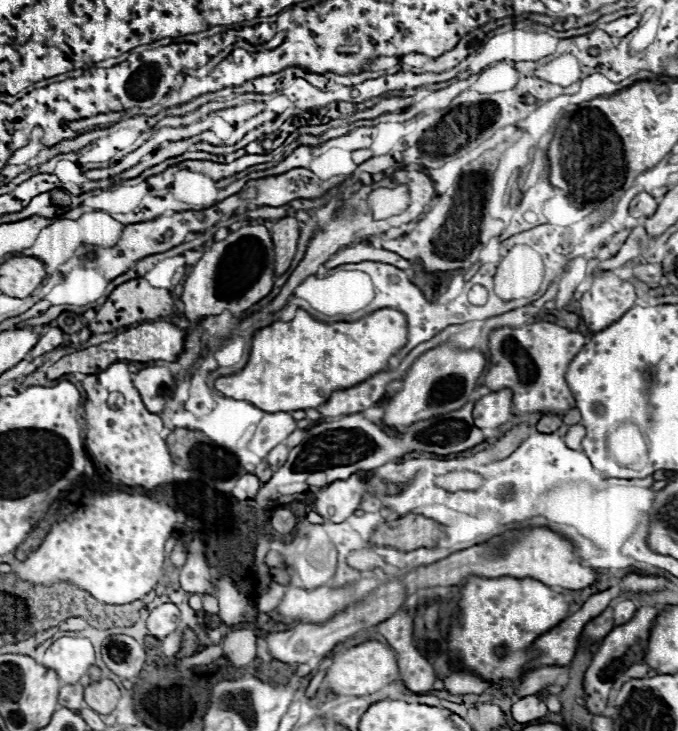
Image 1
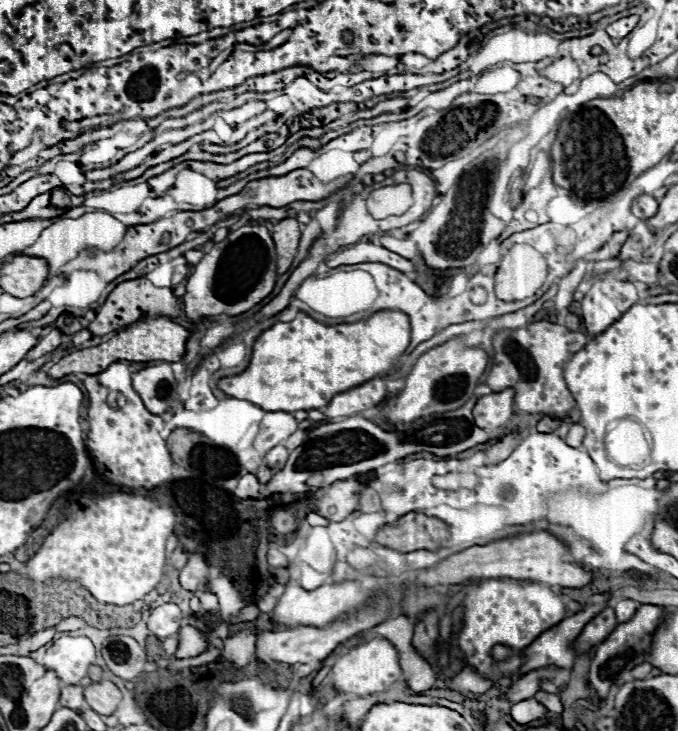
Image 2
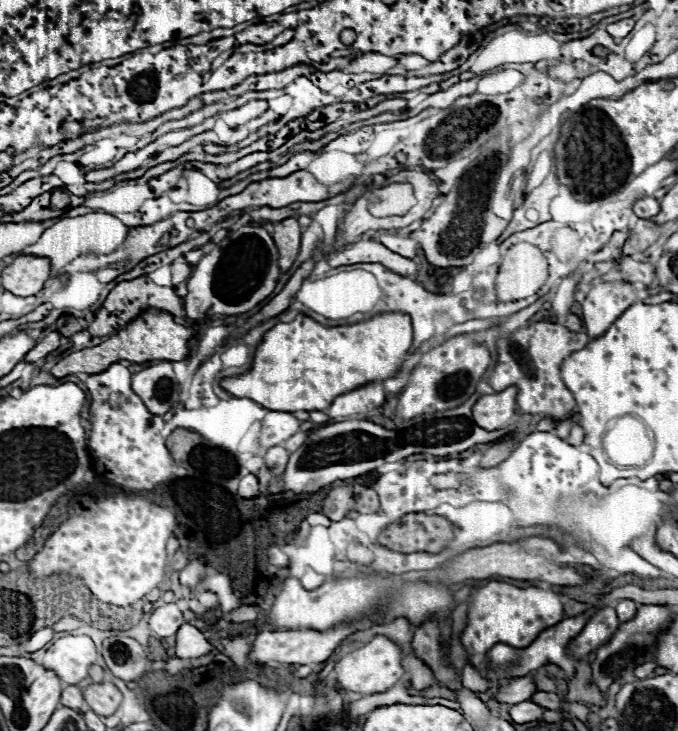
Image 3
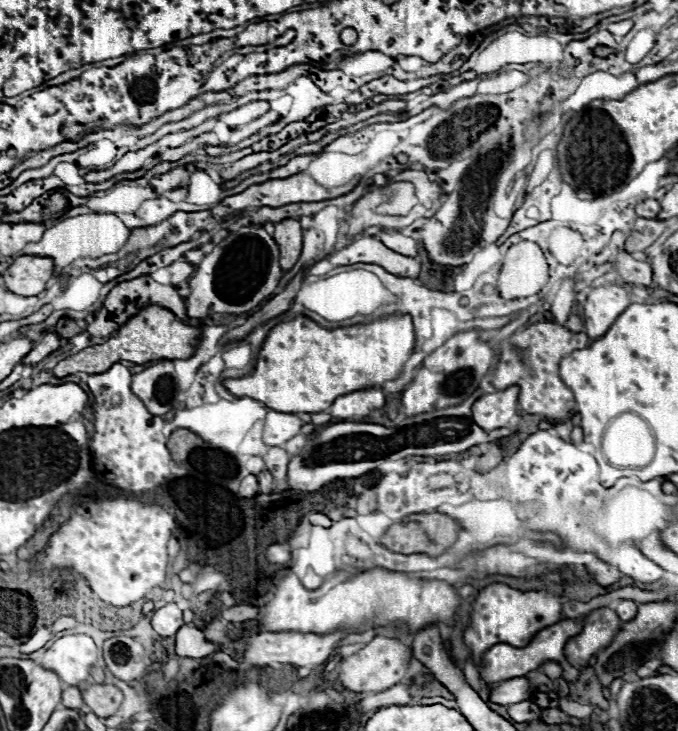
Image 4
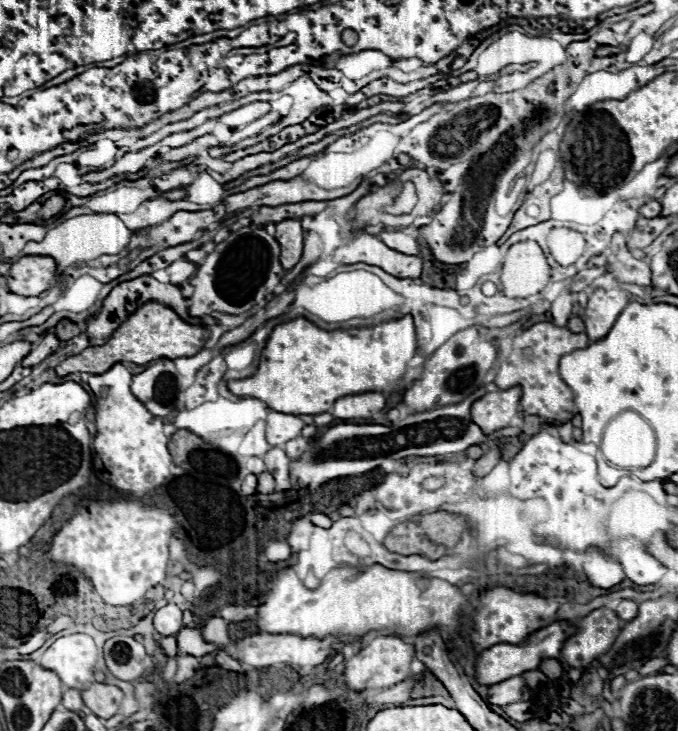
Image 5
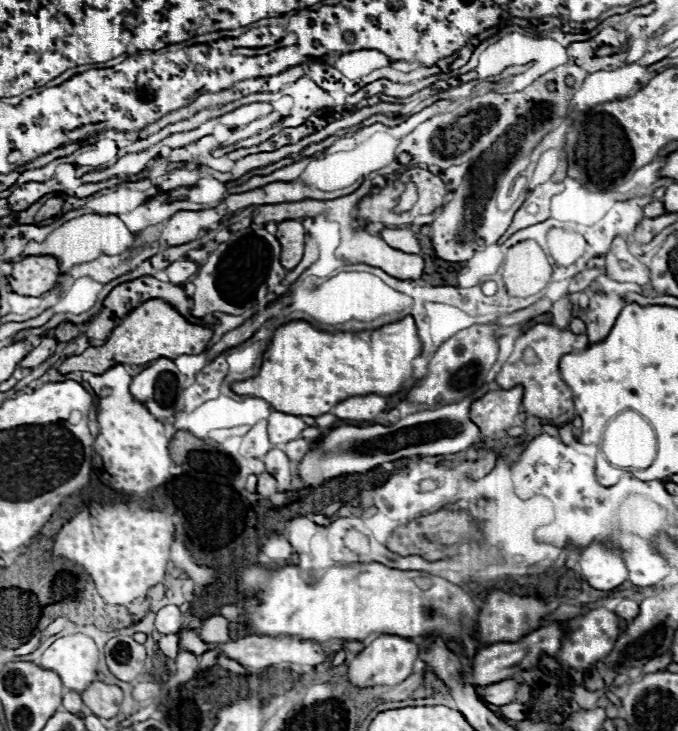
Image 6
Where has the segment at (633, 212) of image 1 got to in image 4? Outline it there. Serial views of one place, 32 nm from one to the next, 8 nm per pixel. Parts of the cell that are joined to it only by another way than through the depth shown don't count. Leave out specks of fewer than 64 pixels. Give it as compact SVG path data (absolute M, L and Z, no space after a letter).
M646 198L636 206L636 214L640 218L656 218L660 212L660 202L654 198Z

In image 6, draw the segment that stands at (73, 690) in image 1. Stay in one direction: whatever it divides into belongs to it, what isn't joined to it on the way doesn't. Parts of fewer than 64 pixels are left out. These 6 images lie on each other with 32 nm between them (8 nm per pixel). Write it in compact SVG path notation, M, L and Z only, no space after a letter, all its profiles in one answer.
M66 690L62 706L64 706L64 708L66 708L68 712L72 712L72 714L78 714L78 712L82 710L84 702L80 700L80 694L78 694L78 692L72 692L72 690Z

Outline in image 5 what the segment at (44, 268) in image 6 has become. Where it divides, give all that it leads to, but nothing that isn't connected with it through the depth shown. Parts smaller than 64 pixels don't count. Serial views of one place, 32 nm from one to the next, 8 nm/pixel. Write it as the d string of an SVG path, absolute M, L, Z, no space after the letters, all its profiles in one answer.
M22 256L6 274L6 284L14 294L38 296L50 288L56 276L56 262L50 256Z

